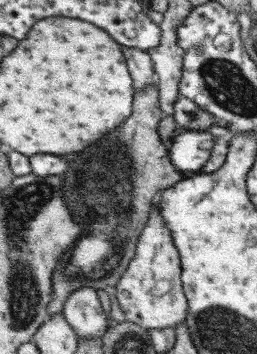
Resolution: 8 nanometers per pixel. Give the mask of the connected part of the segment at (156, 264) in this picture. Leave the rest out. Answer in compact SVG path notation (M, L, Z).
M154 205L153 212L142 238L139 239L135 259L114 288L125 319L149 330L175 328L186 322L185 318L189 314L189 304L181 282L181 254L175 246L173 232L167 228L167 222L163 220L159 207Z

